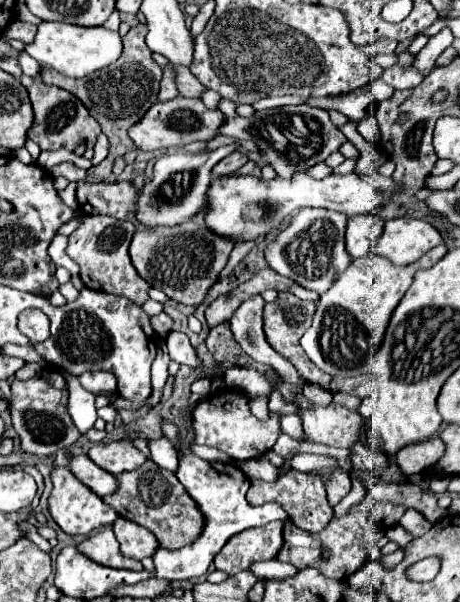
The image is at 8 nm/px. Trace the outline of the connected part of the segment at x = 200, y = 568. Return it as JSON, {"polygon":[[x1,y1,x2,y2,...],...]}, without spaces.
{"polygon":[[186,415,186,437,180,445,182,455,178,459,176,477,184,485,188,495,196,501,200,513,204,513,204,529,192,545,186,545,186,547,176,549,176,551,166,551,166,549,156,551,154,577,162,577,168,581,186,581,186,579,194,579,194,577,208,573,212,559,216,557,216,553,224,547,224,543,232,535,236,535,244,529,250,529,250,527,266,525,266,523,276,521,276,519,280,519,280,521,286,519,286,511,278,503,264,503,260,507,254,507,246,501,248,477,242,473,242,469,236,469,236,473,234,473,234,471,228,471,230,465,226,465,222,461,204,461,192,453,192,445,194,445,192,417]]}

